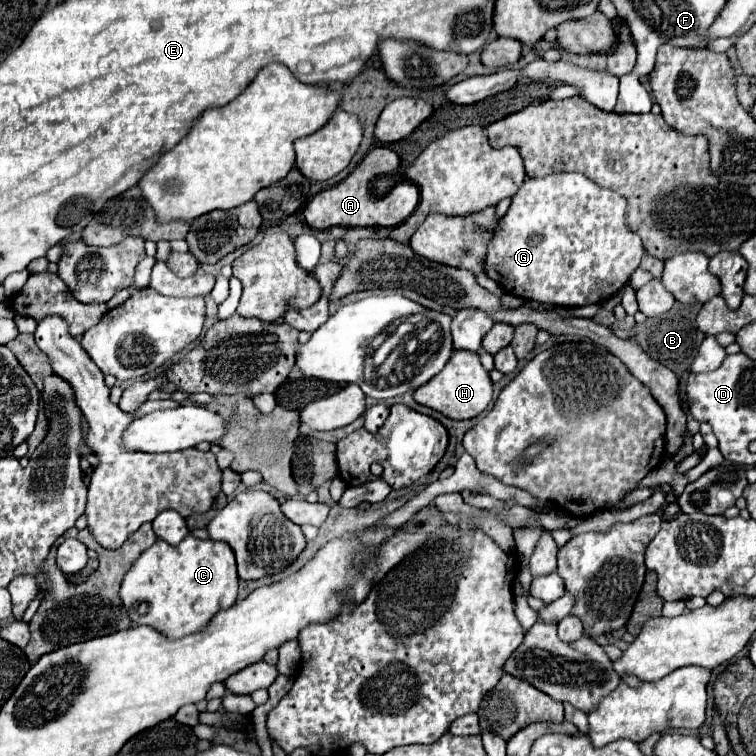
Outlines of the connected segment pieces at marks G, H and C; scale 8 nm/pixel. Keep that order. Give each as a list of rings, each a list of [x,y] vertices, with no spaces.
[[[551,174],[525,180],[487,244],[485,272],[503,290],[523,300],[565,308],[601,304],[629,282],[645,254],[637,234],[625,226],[625,210],[627,202],[623,196],[591,182],[583,174]]]
[[[455,350],[447,366],[441,370],[441,374],[431,378],[427,386],[421,386],[413,394],[415,402],[419,402],[421,406],[429,406],[453,420],[469,420],[469,418],[479,416],[489,406],[491,396],[493,396],[493,388],[491,388],[489,372],[481,366],[479,354],[467,352],[467,350]]]
[[[189,534],[177,546],[157,540],[149,550],[145,550],[127,572],[119,596],[135,626],[141,624],[153,626],[163,636],[175,640],[193,634],[195,630],[201,630],[209,622],[209,618],[213,618],[219,610],[231,608],[237,600],[237,592],[239,592],[239,576],[231,546],[227,542],[217,542],[217,540],[199,540]]]

